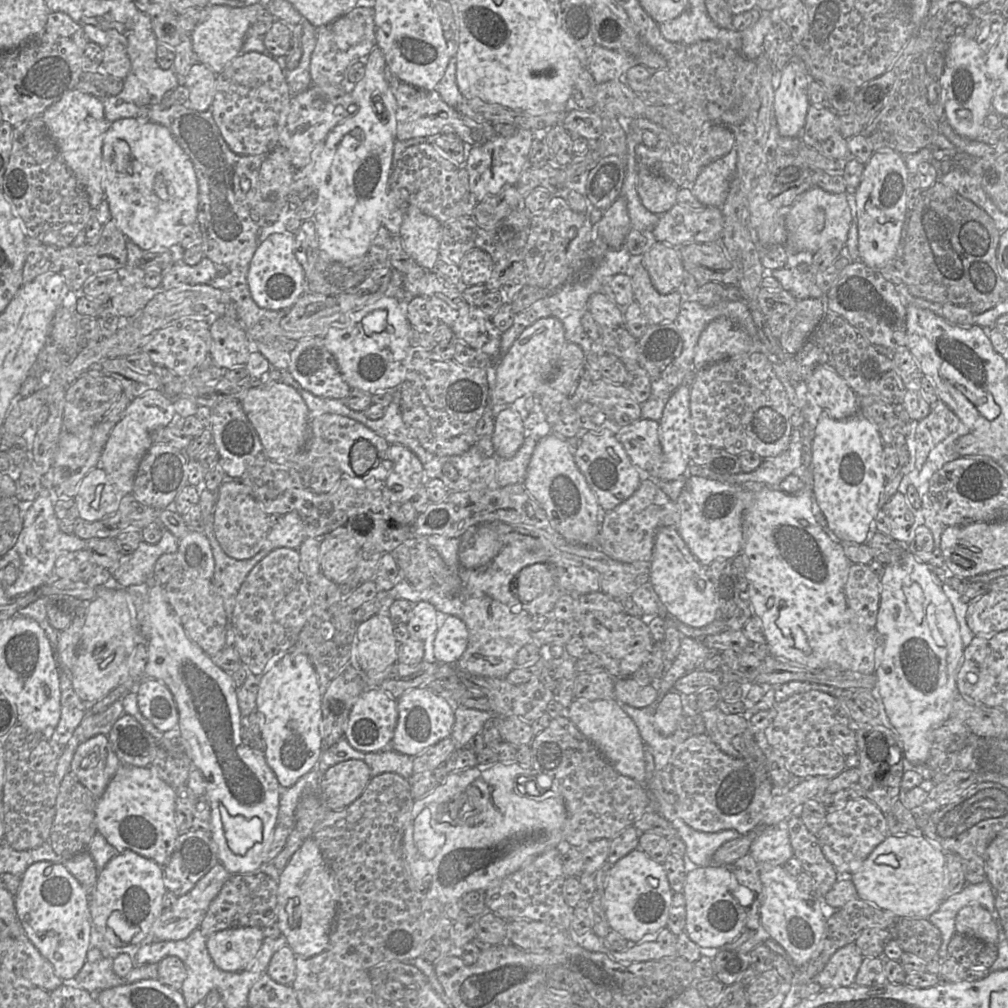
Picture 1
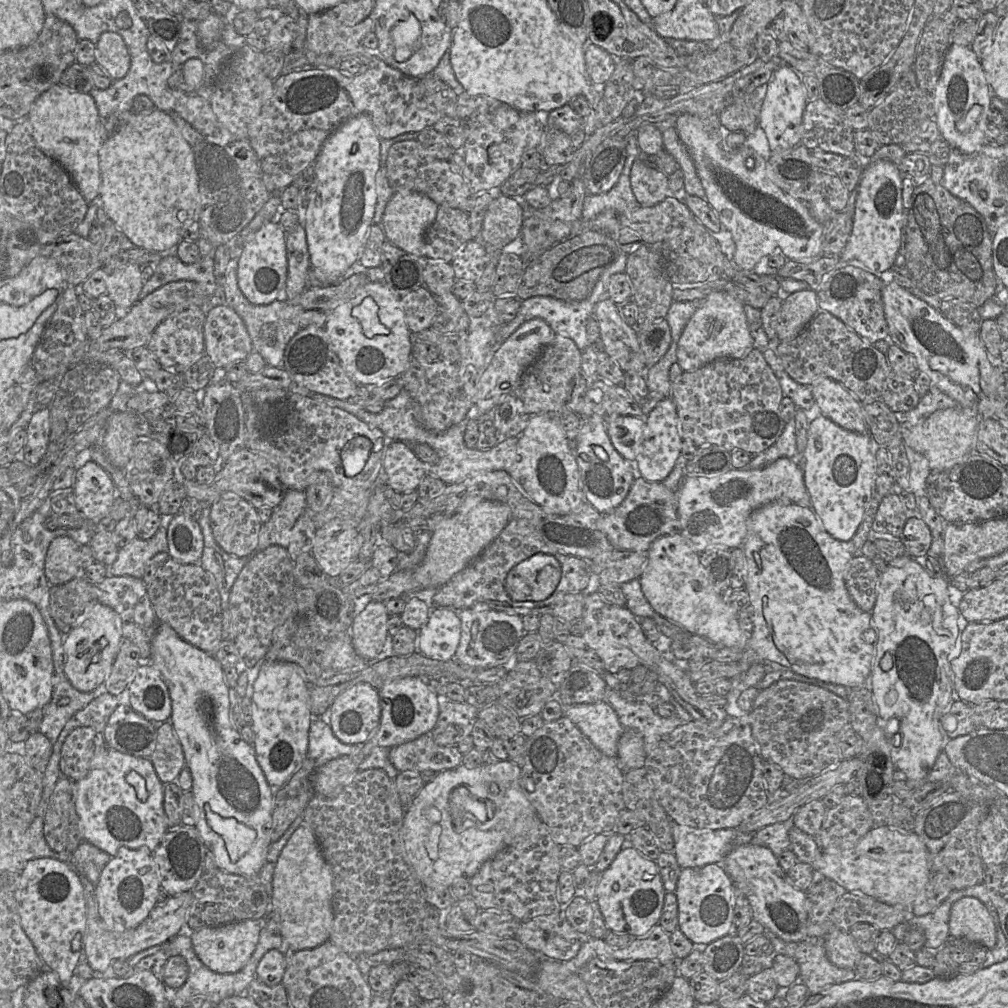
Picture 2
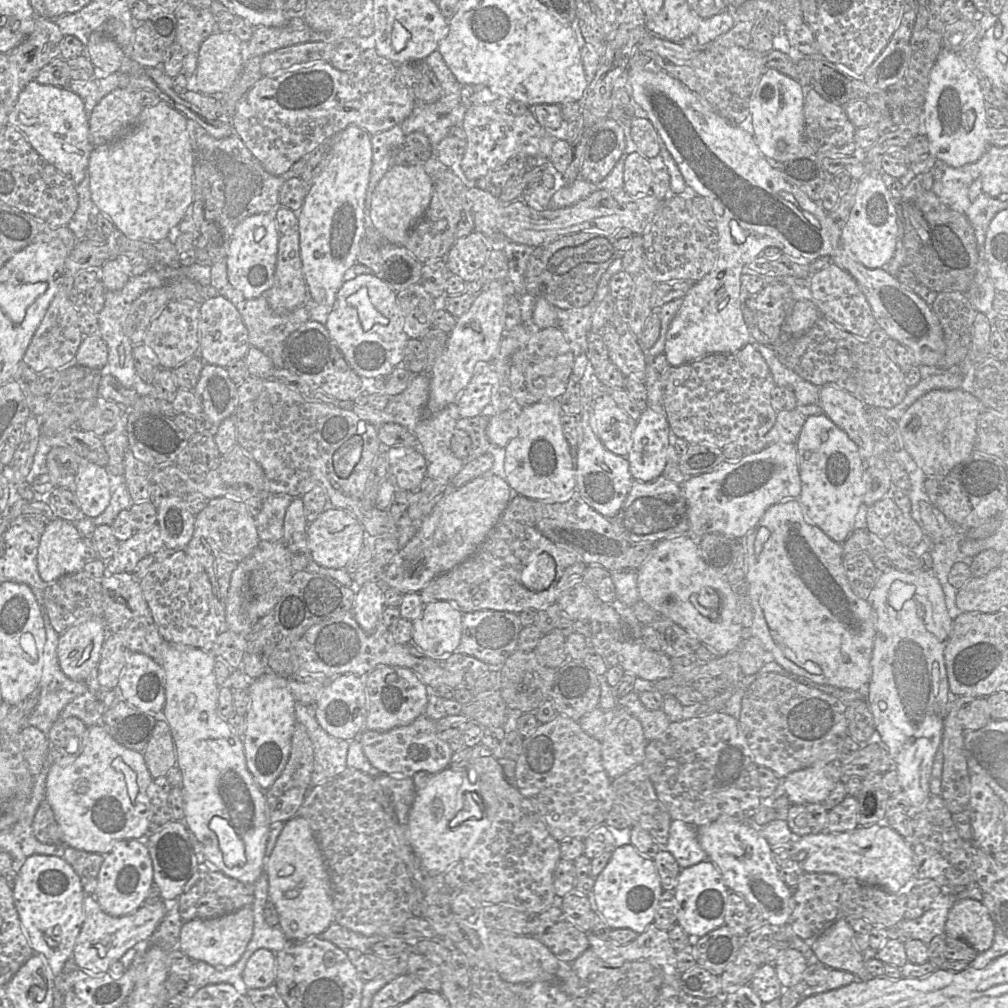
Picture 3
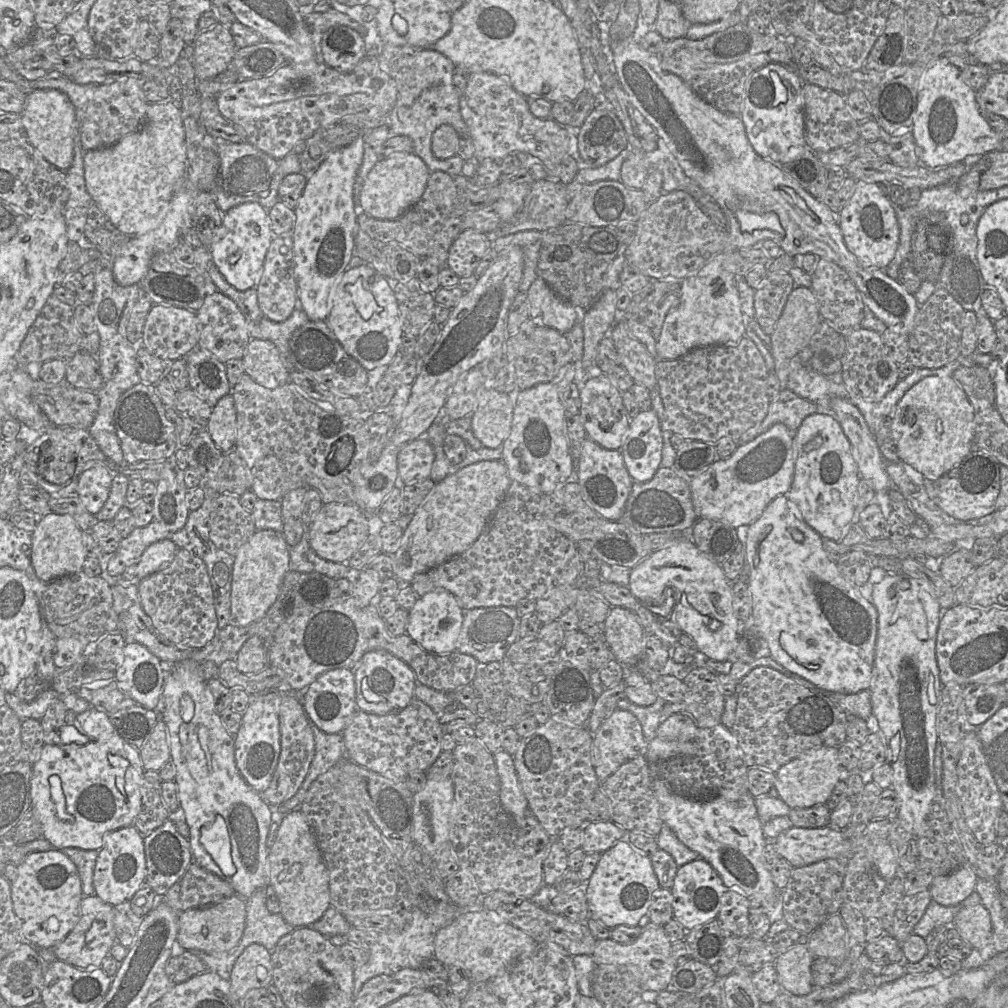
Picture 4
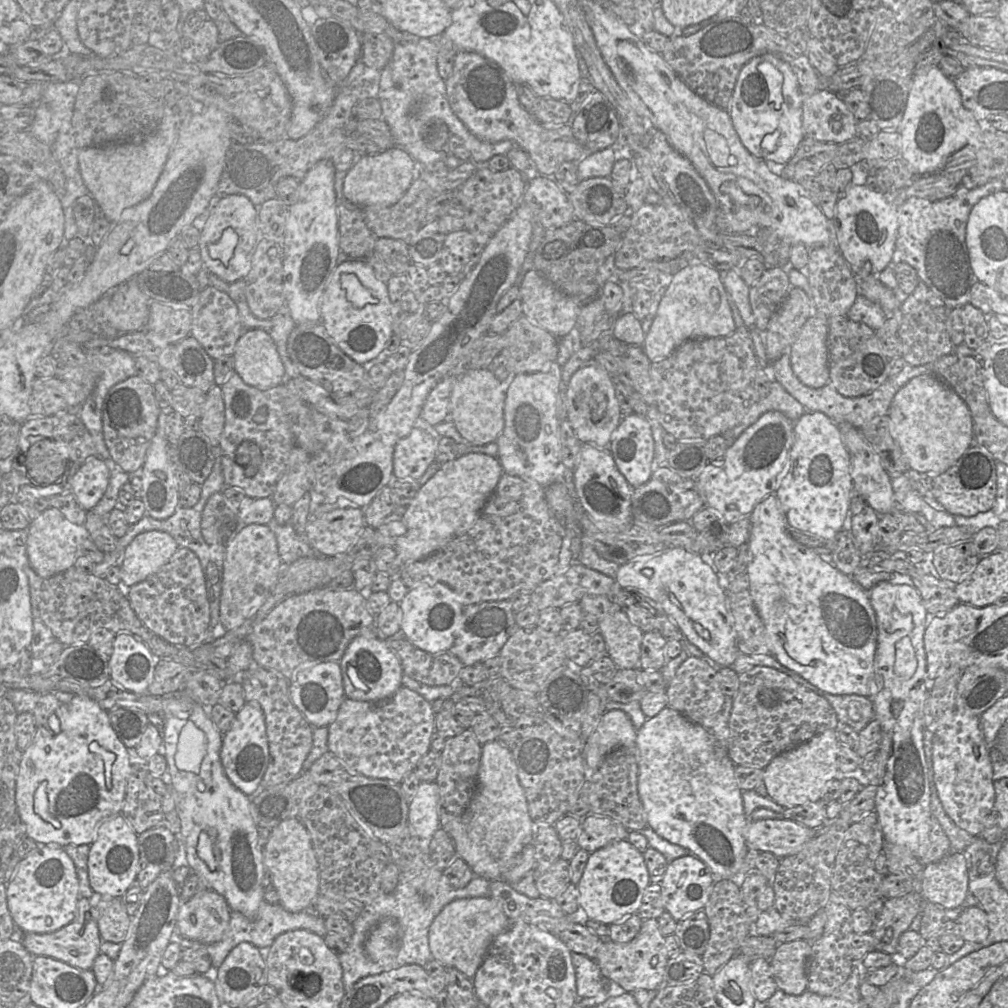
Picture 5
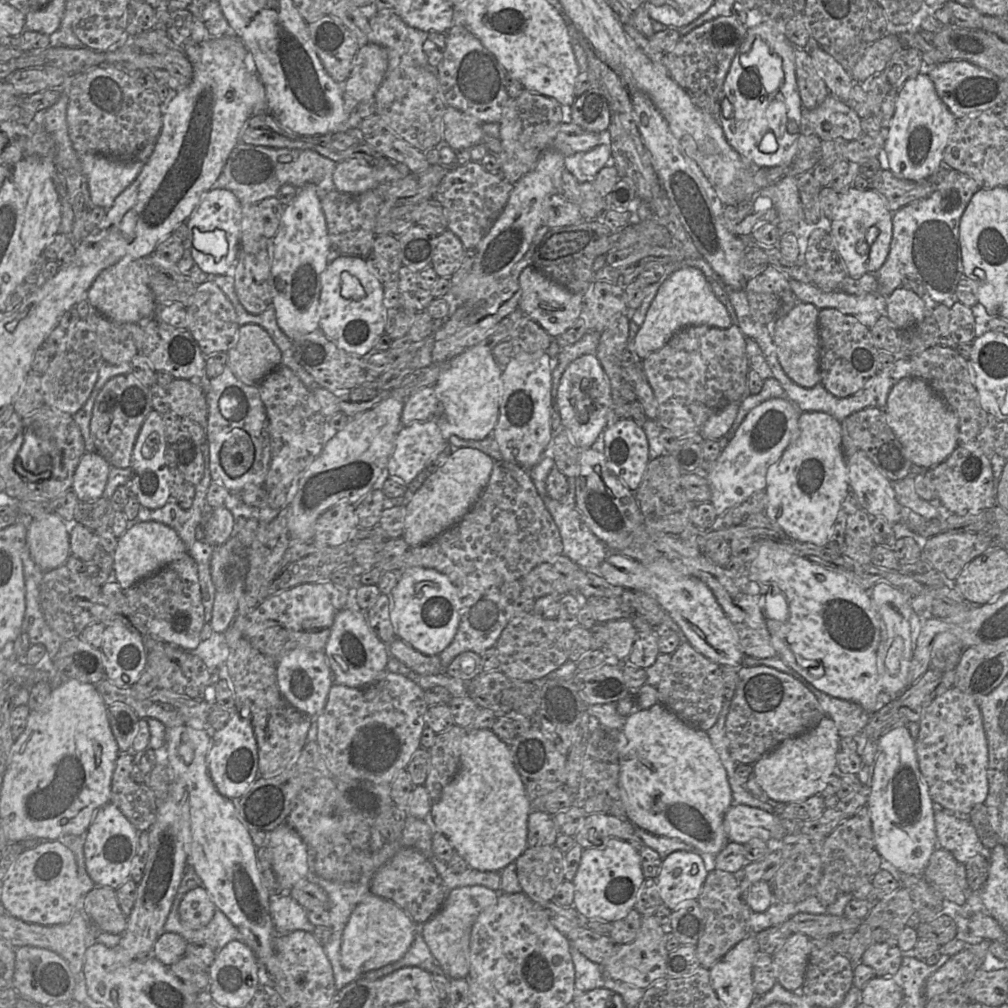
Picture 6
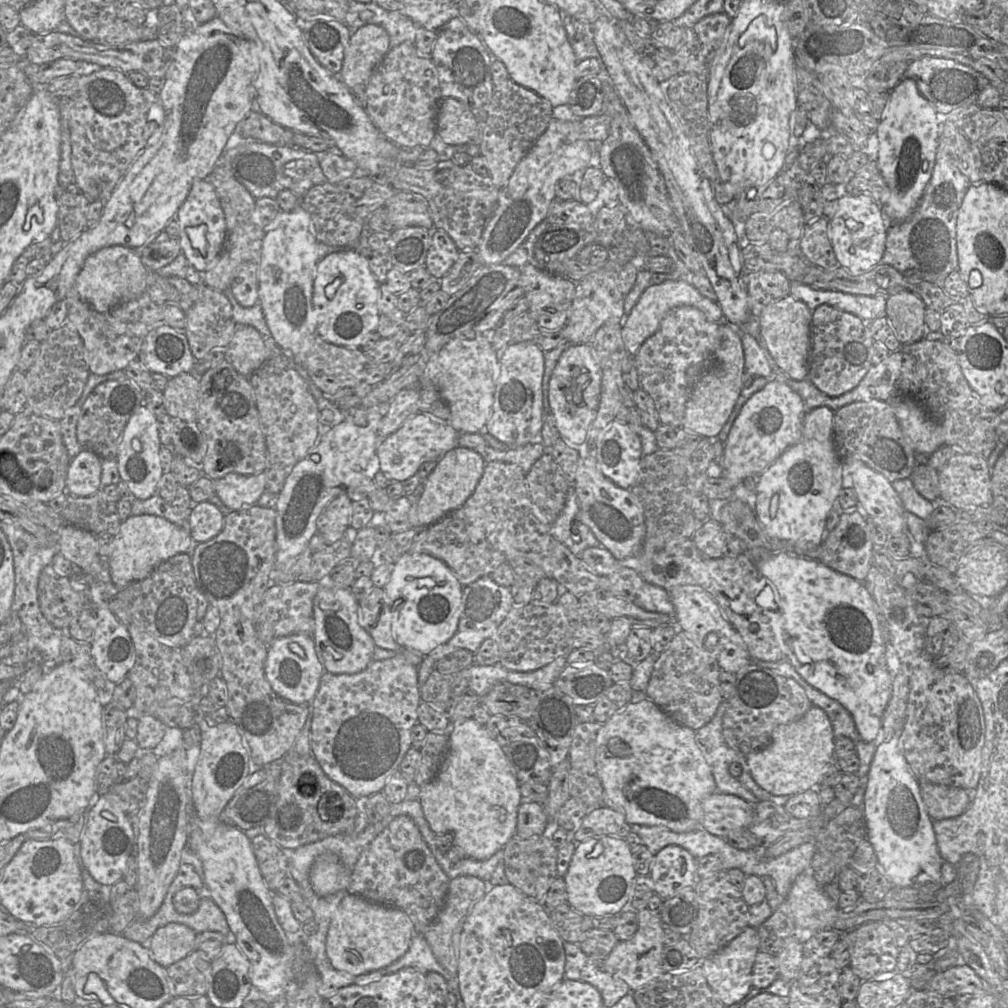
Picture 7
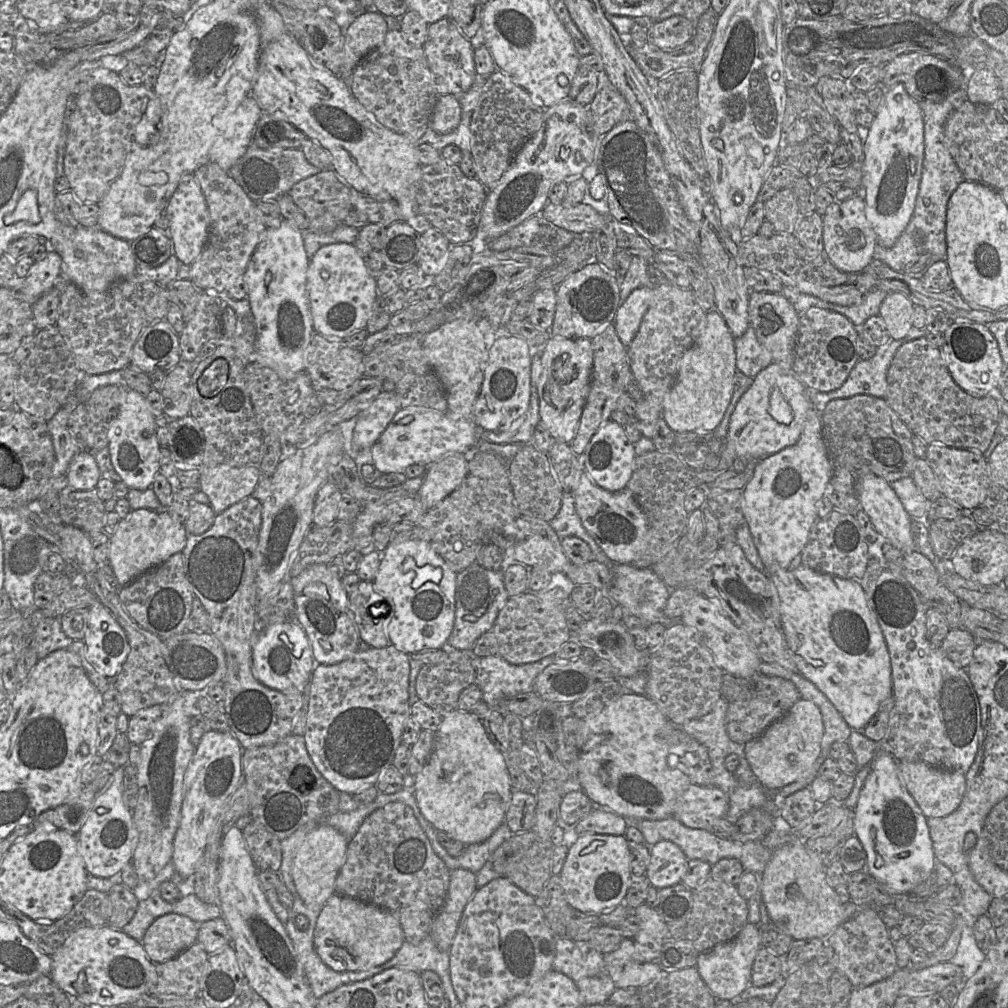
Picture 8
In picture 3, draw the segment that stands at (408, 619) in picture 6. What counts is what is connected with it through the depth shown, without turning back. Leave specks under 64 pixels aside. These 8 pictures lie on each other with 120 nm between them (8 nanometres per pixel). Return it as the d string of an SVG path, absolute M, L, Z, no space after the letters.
M435 601L424 605L421 616L412 622L412 643L430 657L454 653L461 640L462 615L447 601Z

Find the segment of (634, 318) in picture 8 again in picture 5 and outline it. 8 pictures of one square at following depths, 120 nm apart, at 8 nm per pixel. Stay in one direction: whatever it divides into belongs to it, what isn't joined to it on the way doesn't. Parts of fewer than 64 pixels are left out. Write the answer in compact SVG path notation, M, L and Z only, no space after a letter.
M703 264L689 265L673 275L641 347L650 361L656 362L670 356L688 340L729 336L735 330L720 272Z

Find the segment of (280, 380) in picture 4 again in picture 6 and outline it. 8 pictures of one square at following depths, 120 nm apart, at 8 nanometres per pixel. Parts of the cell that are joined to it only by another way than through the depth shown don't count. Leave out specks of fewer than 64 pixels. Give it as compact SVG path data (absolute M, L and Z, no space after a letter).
M258 324L241 325L234 339L234 346L227 353L227 366L239 380L248 385L258 386L270 371L282 365L280 349L268 332Z

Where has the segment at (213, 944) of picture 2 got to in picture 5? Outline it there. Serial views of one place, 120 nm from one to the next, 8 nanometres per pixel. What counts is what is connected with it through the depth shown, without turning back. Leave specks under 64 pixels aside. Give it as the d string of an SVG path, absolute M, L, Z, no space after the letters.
M208 889L181 903L176 923L176 934L188 939L215 943L228 928L231 909L226 899Z

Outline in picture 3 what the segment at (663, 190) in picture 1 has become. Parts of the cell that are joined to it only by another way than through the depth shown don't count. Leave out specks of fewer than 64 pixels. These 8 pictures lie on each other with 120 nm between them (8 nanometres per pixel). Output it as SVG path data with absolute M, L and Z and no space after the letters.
M639 152L630 153L624 164L624 190L631 196L651 193L654 173L648 158Z

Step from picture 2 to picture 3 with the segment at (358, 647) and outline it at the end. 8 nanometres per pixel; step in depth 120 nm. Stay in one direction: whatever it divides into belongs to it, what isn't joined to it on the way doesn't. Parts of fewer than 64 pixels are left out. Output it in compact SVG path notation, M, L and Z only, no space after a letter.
M368 582L355 589L353 616L358 625L368 634L375 631L382 621L384 604L384 586Z

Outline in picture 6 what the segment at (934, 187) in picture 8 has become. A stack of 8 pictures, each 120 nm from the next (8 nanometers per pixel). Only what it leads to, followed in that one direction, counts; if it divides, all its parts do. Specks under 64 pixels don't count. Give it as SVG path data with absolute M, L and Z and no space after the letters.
M941 168L940 169L940 179L936 190L926 198L916 200L911 202L910 204L898 209L897 211L892 213L892 240L890 244L890 250L888 257L882 267L875 273L877 282L878 282L878 292L883 295L884 297L889 296L896 288L904 287L907 289L911 289L914 291L924 302L926 309L928 311L932 311L933 308L938 304L944 304L951 307L955 302L957 302L956 297L956 288L960 279L965 276L963 271L963 264L962 264L962 255L961 255L961 246L959 241L959 225L960 219L963 215L969 201L971 200L972 196L976 191L980 188L978 184L969 176L963 174L954 169L947 169Z

